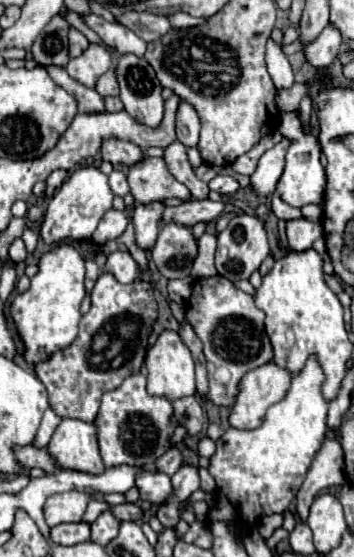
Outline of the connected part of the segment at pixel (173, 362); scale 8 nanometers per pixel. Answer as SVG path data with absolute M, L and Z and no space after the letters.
M164 330L156 344L146 354L146 370L148 370L148 394L160 396L166 400L184 398L196 394L196 382L194 382L194 360L186 344L182 342L180 334L174 330Z

